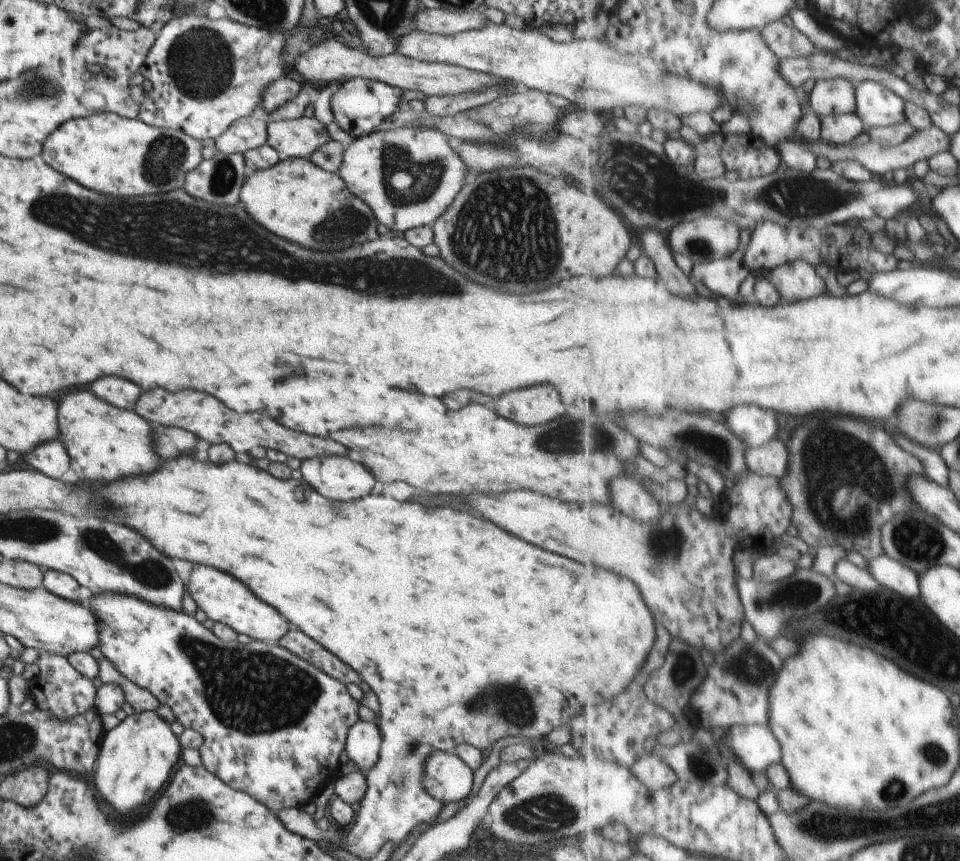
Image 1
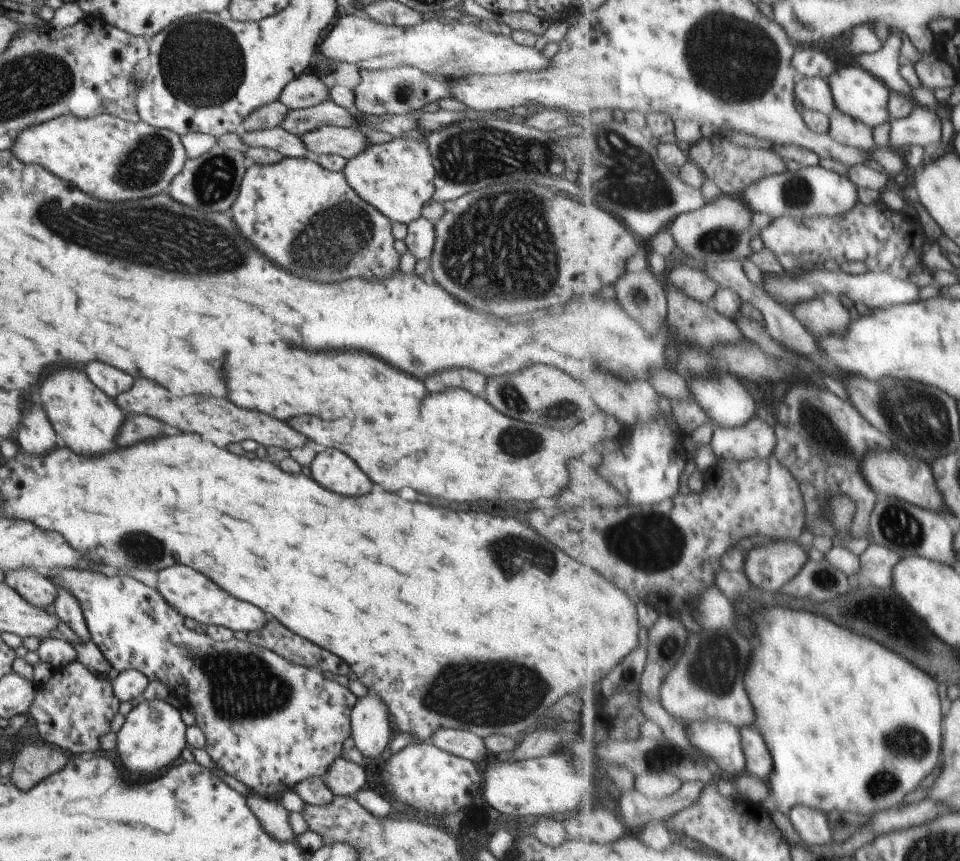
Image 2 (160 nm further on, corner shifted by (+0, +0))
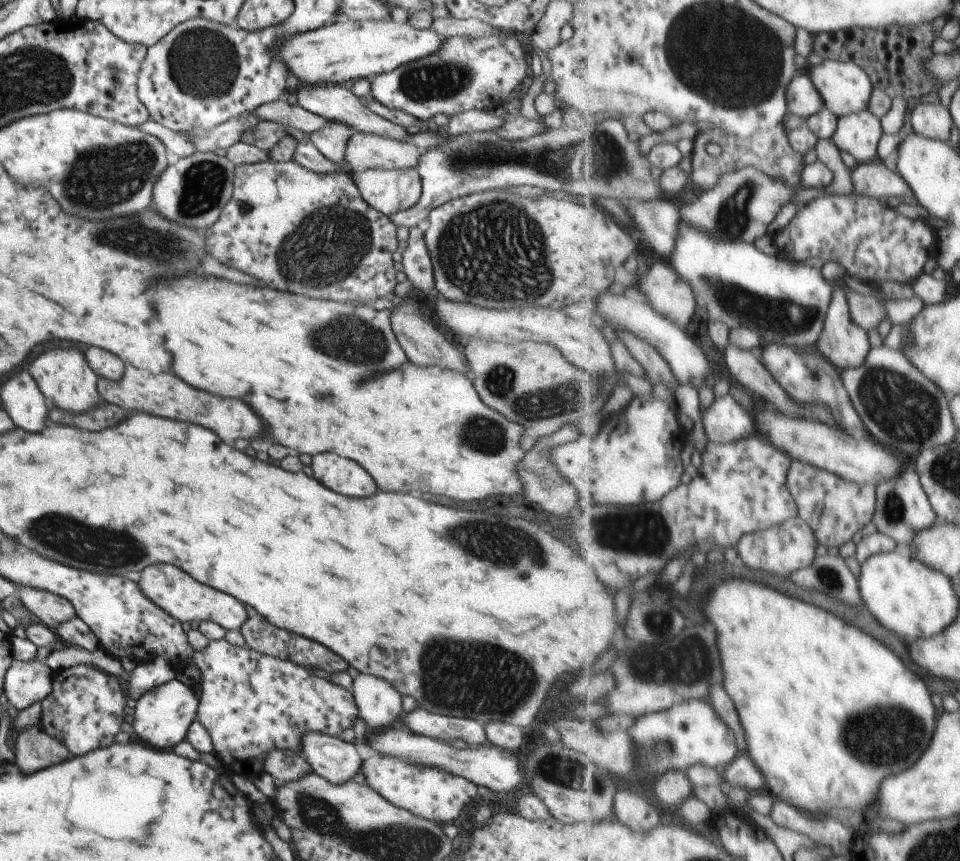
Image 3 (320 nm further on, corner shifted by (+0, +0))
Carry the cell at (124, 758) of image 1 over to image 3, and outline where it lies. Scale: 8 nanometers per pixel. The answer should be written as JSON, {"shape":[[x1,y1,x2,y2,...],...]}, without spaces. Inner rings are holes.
{"shape":[[175,678,146,690,141,693,141,696,138,696,136,701,136,706,131,711,133,739,143,741,156,749,169,750,177,741,184,738,186,730,196,718,198,700,194,695,193,687]]}

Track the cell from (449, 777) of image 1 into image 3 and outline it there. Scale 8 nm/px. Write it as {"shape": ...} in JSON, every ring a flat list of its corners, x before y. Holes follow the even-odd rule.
{"shape":[[363,742,354,743,360,758,360,770,365,784,390,805,406,810,419,818,427,819,438,826,451,822,473,800,477,788,463,777,440,769,409,764,407,761,386,757,375,752]]}

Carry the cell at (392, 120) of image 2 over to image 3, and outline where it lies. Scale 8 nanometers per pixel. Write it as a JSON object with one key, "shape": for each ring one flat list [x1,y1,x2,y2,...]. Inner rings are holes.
{"shape":[[282,97,273,102,265,103,264,105,259,106,259,108,255,109,254,111,245,114,251,114,254,117,257,117,259,121,269,121,270,123,278,123,279,125,284,125,285,127,291,126,291,128,295,128,295,130,301,130,301,132,303,132,306,136,314,130,320,129,321,127,325,127,325,124,327,124,328,121,325,120,322,116,313,114,312,112,309,112,304,108,301,108,301,106,299,105,289,104]]}

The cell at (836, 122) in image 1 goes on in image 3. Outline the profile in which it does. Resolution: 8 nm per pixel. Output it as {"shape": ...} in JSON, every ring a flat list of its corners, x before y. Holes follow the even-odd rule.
{"shape":[[869,109,838,117,838,125,831,140,839,150,851,154,857,164,875,160,879,140,883,138,881,120]]}

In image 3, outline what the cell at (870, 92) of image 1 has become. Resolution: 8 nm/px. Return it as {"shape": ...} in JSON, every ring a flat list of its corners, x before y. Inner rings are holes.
{"shape":[[824,60,806,71,833,114,840,117,868,109,875,88,869,73,857,64]]}

